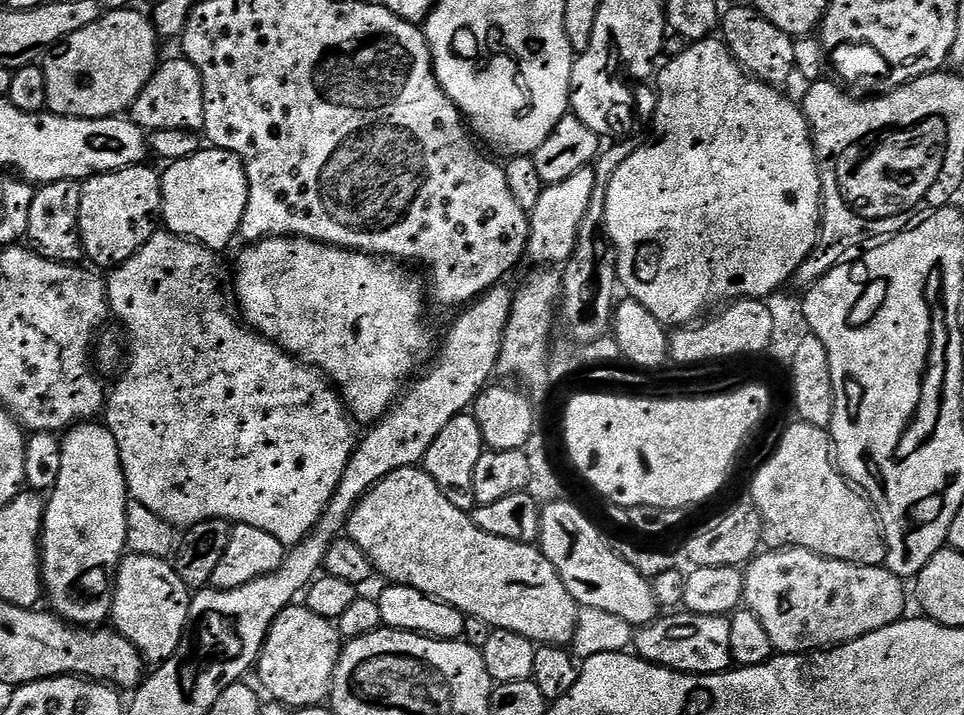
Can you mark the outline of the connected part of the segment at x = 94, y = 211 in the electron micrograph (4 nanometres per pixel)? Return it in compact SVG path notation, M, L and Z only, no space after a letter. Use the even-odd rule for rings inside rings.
M141 162L133 168L102 172L80 184L80 205L76 214L80 247L83 255L89 256L103 270L127 262L157 231L160 176L146 165Z

